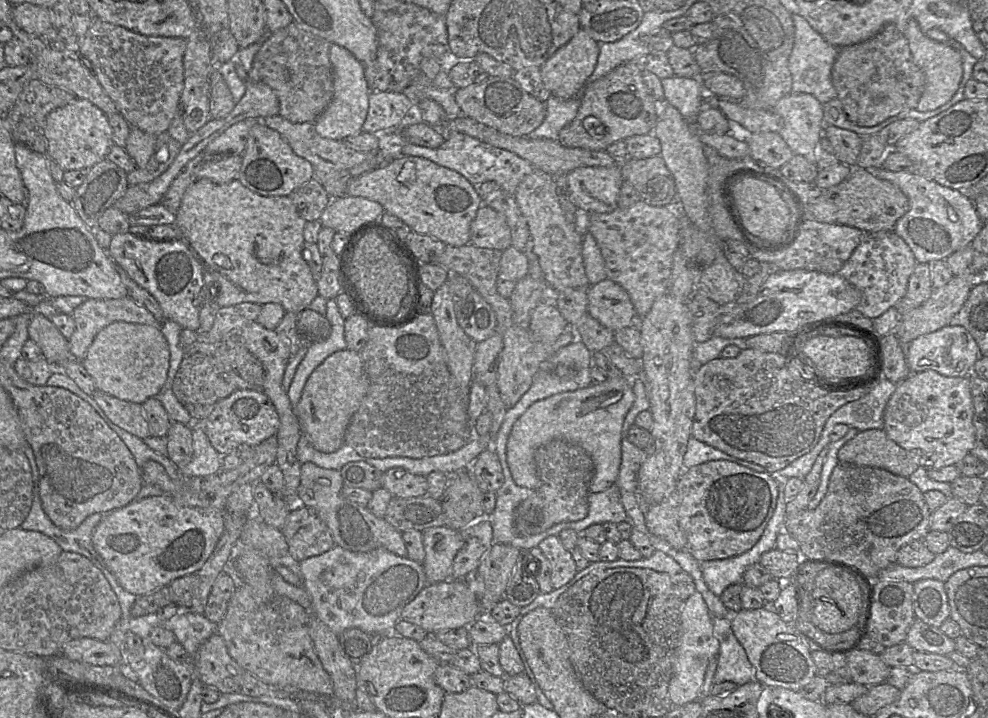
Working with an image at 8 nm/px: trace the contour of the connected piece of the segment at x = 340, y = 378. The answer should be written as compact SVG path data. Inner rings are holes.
M348 348L328 356L308 378L294 408L301 434L318 451L332 453L344 442L346 428L369 387L360 354Z

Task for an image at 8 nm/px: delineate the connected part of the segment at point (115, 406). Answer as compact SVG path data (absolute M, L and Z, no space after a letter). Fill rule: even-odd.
M99 390L91 396L112 423L140 439L150 436L142 404L121 400Z

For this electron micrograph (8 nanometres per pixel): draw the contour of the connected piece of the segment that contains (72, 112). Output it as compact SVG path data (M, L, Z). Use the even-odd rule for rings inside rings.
M75 98L69 104L52 110L46 117L47 156L64 170L90 169L107 158L114 145L108 116L90 101Z

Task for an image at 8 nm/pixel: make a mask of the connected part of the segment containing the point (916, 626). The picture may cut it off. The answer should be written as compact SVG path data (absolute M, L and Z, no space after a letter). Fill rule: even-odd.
M915 618L905 642L915 651L949 655L955 648L955 641L944 634L940 627L929 625Z

